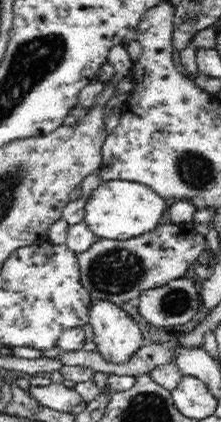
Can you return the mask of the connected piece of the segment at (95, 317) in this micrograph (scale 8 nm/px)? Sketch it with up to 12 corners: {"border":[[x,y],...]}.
{"border":[[92,300],[96,350],[119,366],[141,348],[140,326],[119,305]]}

